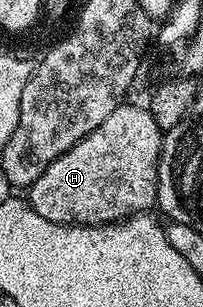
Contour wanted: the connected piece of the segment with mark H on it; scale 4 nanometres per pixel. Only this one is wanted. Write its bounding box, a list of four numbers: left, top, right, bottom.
[26,105,162,226]

